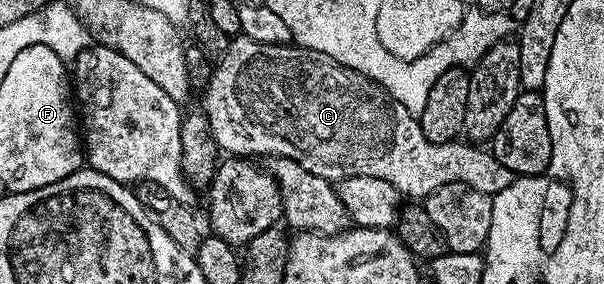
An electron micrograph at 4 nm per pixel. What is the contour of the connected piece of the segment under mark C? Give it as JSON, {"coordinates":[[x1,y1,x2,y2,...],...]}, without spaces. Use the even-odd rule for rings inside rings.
{"coordinates":[[241,34,228,40,223,56,219,57,218,63,212,69,209,84,202,90,202,96,204,96,202,111,209,122,209,128,218,148,236,158,285,156,294,162,298,162,298,166,306,166,306,170,310,170,310,174,318,174,318,178,326,178,333,182,344,180,347,176,378,178,390,182,390,186,397,188,401,197,404,198,423,198,429,196,434,190,438,190,438,186,446,186,447,184,465,184,474,190,478,190,483,196,491,198,498,195,502,190,511,188,514,183,514,174,510,170,506,170,506,166,502,166,502,162,498,162,498,158,494,158,491,151,479,152,476,149,479,147,472,142,463,142,464,144,460,144,461,142,450,144,430,142,422,134,419,119,411,116,406,110,406,106,402,106,402,102,398,102,392,96,389,96,384,89,379,88,377,84,373,84,371,80,366,80,362,74,358,74,358,70,350,70,346,66,334,62,334,58,330,58,330,54,322,54,318,50,287,44,259,44,256,40,246,38]]}

